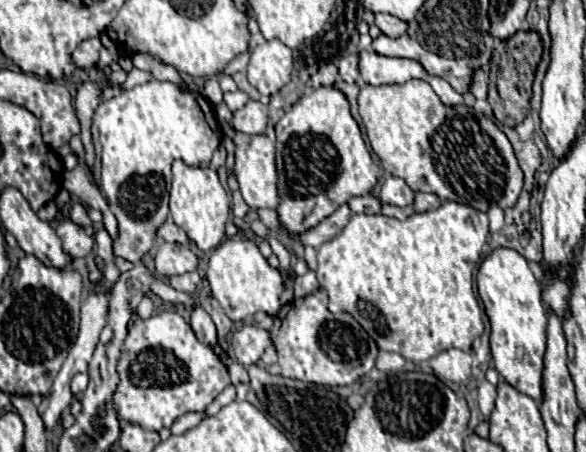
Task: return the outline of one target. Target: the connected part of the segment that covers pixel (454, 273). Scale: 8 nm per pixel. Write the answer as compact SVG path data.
M444 202L440 208L436 210L430 210L430 212L422 212L422 214L414 214L406 220L396 220L396 218L390 218L390 216L384 216L384 214L354 214L348 222L348 226L342 230L342 234L338 234L336 238L324 242L320 248L318 248L318 270L316 270L316 276L318 276L318 282L322 288L326 288L328 292L329 304L328 309L332 313L337 312L350 312L356 320L358 320L358 302L364 300L364 302L370 302L372 306L376 306L380 310L380 314L386 318L386 326L388 326L388 333L378 334L375 341L378 346L379 354L376 359L376 368L382 370L386 374L398 374L400 372L419 371L434 374L434 370L430 368L430 358L436 356L438 352L442 350L448 350L448 348L460 348L464 352L470 352L472 348L472 340L476 336L480 336L484 332L484 322L482 322L482 310L478 306L478 300L474 296L474 290L472 290L472 270L475 270L478 263L482 258L482 246L486 242L486 236L488 236L488 216L476 208L468 208L466 204L456 204L456 202Z

